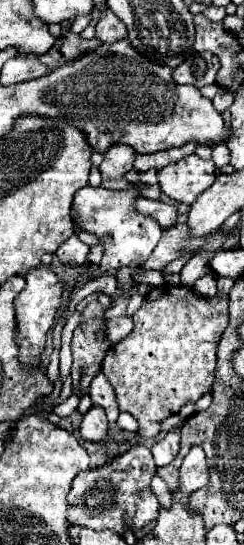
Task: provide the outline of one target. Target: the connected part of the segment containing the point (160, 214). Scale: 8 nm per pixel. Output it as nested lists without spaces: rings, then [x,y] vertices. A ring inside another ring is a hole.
[[[139,198],[137,200],[137,210],[143,214],[153,216],[155,220],[159,220],[161,228],[167,230],[169,226],[173,226],[177,222],[177,206],[169,206],[165,202],[157,202],[157,200],[149,200],[149,198]]]

